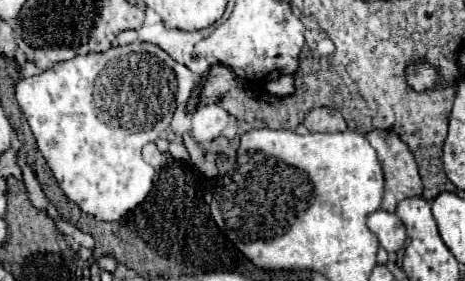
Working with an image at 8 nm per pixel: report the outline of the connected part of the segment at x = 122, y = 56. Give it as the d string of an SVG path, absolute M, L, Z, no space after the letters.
M133 42L127 46L115 46L107 54L87 54L59 62L39 76L19 80L17 102L25 112L29 126L33 126L37 148L67 198L97 220L113 222L133 210L151 192L153 176L157 173L153 166L143 162L141 148L163 134L163 130L159 130L159 116L165 120L171 118L169 112L177 108L177 100L181 102L189 98L195 84L197 76L183 64L175 62L159 46Z

